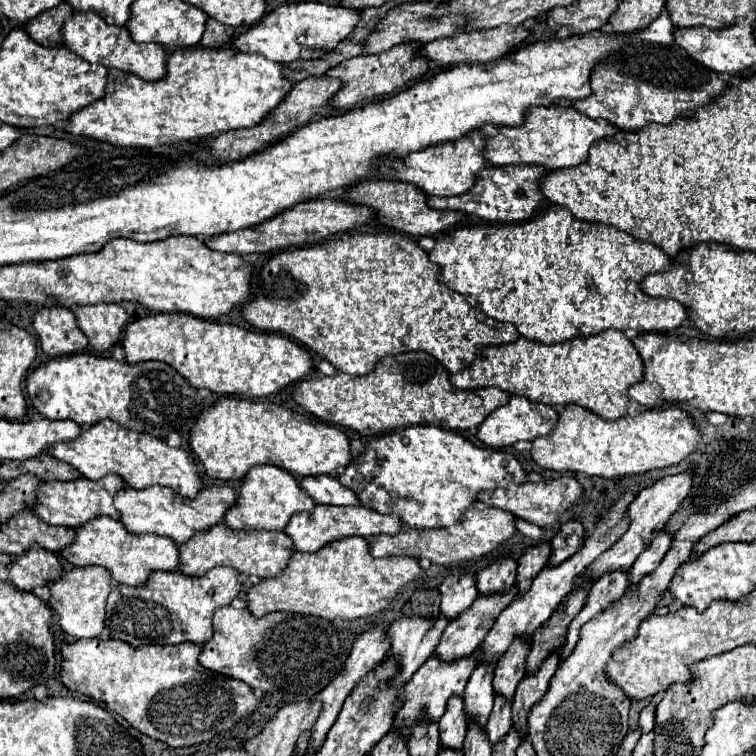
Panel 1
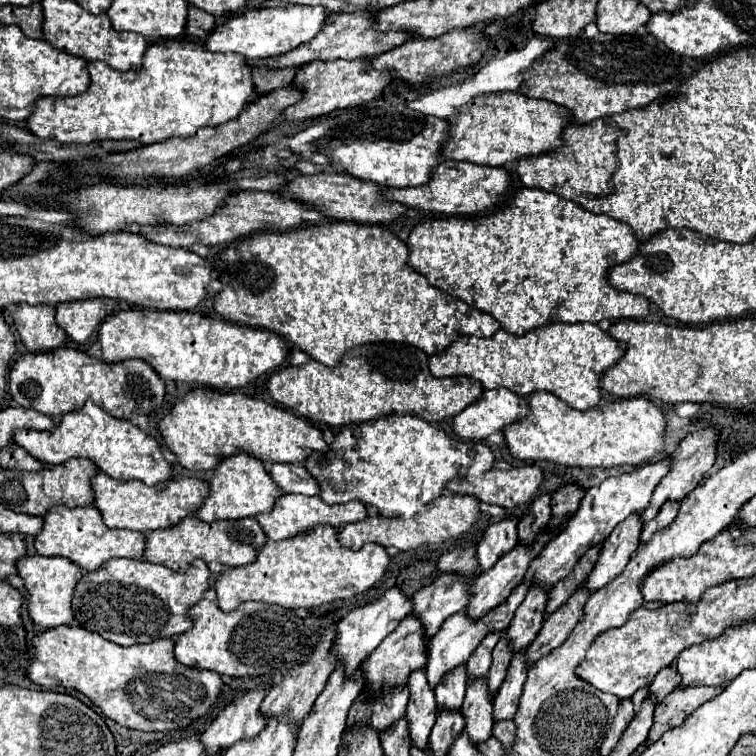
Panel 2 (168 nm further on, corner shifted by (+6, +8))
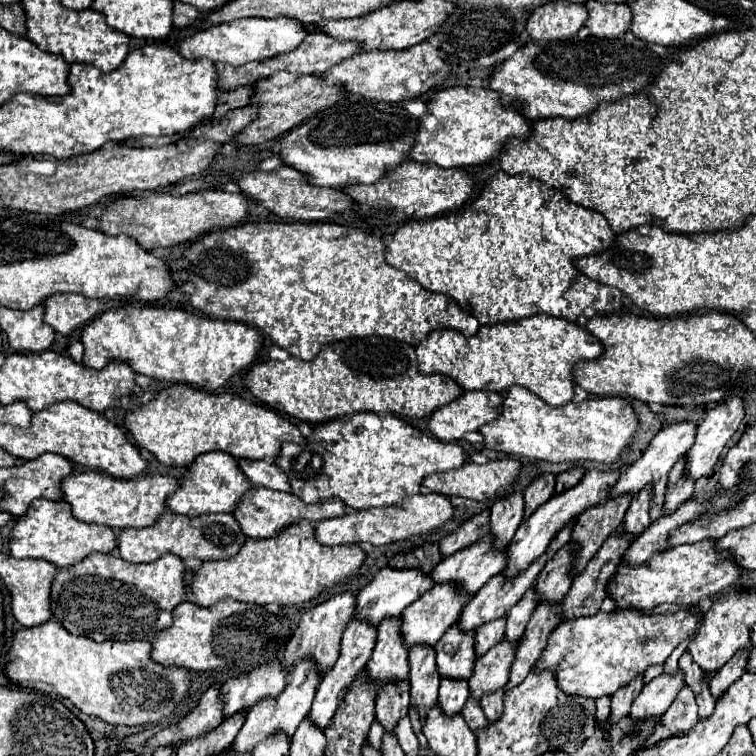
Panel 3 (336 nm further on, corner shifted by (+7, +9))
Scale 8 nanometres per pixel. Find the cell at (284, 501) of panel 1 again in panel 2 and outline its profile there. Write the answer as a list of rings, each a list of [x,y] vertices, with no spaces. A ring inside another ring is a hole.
[[[248,454],[230,456],[218,464],[214,478],[210,480],[210,496],[196,512],[196,516],[200,516],[200,520],[204,522],[214,522],[214,520],[240,520],[258,514],[268,514],[274,508],[276,498],[282,494],[284,492],[280,492],[278,486],[274,486],[274,480],[270,478],[270,472],[262,464],[262,460]]]

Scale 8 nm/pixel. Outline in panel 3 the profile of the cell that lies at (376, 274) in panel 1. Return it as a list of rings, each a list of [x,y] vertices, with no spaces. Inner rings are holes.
[[[263,221],[243,223],[233,229],[215,229],[183,251],[183,259],[189,263],[185,267],[187,279],[195,287],[189,301],[209,317],[253,325],[261,333],[267,333],[277,347],[305,361],[311,361],[323,345],[349,337],[379,335],[417,345],[433,329],[455,329],[467,337],[477,333],[479,323],[461,311],[451,297],[425,291],[417,281],[407,277],[405,271],[387,265],[383,251],[385,245],[379,237],[363,229],[325,221]]]

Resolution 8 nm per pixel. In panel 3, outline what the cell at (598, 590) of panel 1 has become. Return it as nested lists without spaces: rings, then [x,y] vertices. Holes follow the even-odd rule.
[[[641,489],[641,493],[637,493],[637,497],[633,497],[627,513],[625,513],[625,521],[623,521],[623,531],[633,533],[635,537],[639,533],[643,533],[643,529],[651,523],[649,521],[649,503],[653,499],[653,493],[649,493],[649,489]]]

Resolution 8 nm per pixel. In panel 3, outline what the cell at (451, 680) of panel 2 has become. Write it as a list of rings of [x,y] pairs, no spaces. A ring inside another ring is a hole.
[[[457,623],[445,631],[445,637],[435,645],[437,651],[437,667],[441,677],[451,679],[469,679],[473,673],[473,661],[475,657],[475,635],[473,633],[461,633],[457,629]]]

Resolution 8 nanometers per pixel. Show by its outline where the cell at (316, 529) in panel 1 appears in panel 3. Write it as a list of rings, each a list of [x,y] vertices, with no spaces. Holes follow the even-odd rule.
[[[253,487],[239,499],[239,503],[233,511],[233,517],[237,517],[237,523],[241,525],[241,531],[247,537],[267,539],[267,537],[277,535],[283,527],[291,525],[297,519],[307,519],[311,523],[317,523],[323,519],[341,517],[343,509],[345,509],[345,503],[341,499],[329,499],[329,501],[321,501],[315,505],[307,505],[301,499],[297,499],[293,493],[281,493],[281,491],[273,491],[273,489],[265,489],[265,487]]]

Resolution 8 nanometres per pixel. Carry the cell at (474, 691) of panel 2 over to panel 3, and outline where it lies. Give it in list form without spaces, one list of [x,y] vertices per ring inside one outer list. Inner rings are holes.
[[[503,639],[497,645],[493,645],[489,653],[481,655],[475,661],[475,669],[469,679],[469,689],[475,699],[481,699],[481,695],[493,693],[495,689],[507,685],[515,649],[517,649],[517,643]]]

